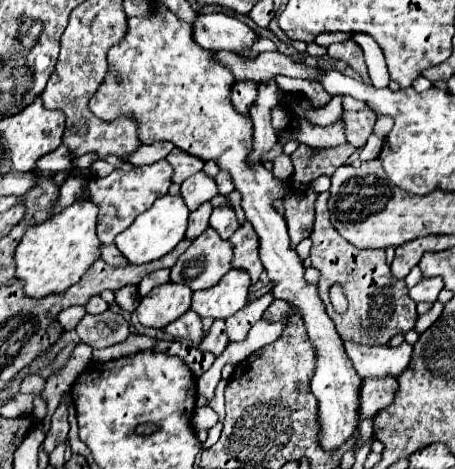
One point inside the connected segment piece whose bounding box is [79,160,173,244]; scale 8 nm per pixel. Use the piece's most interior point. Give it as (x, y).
(122, 195)

